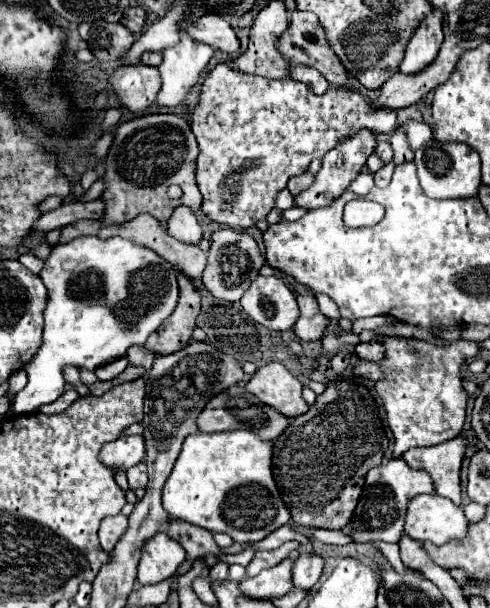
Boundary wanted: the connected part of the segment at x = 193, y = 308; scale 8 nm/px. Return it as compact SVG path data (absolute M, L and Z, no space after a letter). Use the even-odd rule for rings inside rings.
M178 271L178 285L180 299L174 313L144 343L144 347L154 353L176 353L178 349L188 345L192 331L196 327L196 317L200 313L200 293L192 279L186 277L182 271Z

